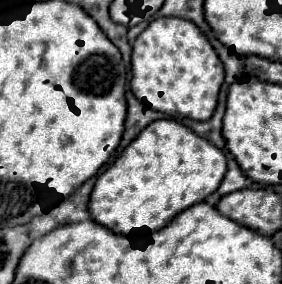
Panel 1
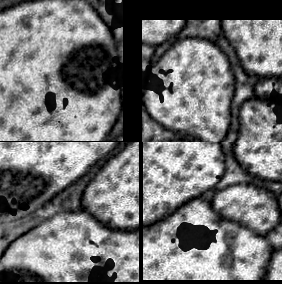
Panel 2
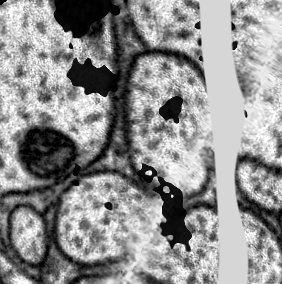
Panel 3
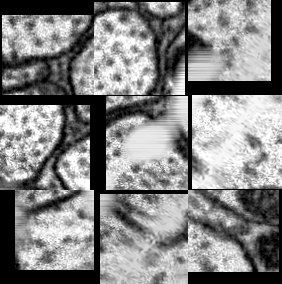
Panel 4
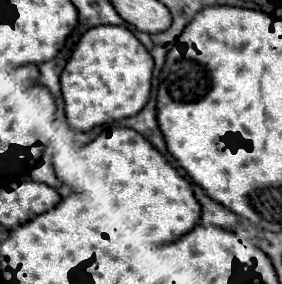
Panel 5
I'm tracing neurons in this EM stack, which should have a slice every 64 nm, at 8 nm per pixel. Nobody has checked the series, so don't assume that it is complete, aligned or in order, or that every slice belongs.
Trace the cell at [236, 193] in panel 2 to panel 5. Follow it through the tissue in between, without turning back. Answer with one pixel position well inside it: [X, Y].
[13, 205]

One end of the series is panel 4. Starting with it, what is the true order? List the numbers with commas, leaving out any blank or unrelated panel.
4, 1, 5, 3, 2

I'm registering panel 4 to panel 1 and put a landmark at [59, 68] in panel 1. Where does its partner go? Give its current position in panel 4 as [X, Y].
[217, 46]

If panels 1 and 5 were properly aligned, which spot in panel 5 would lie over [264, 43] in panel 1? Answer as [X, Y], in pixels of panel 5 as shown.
[24, 51]

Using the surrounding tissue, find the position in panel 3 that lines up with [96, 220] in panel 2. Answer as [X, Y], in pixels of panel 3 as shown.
[165, 52]

